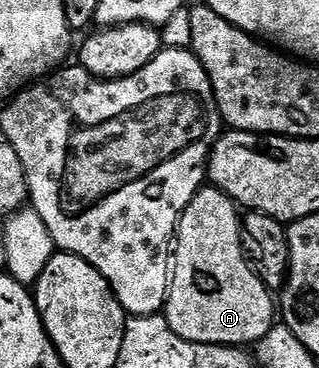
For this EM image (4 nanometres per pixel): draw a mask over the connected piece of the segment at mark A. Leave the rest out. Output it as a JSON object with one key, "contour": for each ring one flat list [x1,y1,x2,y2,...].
{"contour":[[210,184,204,185,202,190,198,190,193,196,193,200,187,205,185,208,185,212,179,217,179,229,175,231,175,241,173,243,173,273,171,275,171,285,167,291,167,305,165,307,165,315,172,326,174,332,177,332,177,335,184,337,187,341,195,341,200,342,201,344,209,344,209,345,221,345,221,346,231,346,231,347,242,347,247,348,250,347,252,344,256,344,257,342,261,341,262,338,270,332,271,327,274,326,277,322,277,302,275,302,271,297,273,297,272,291,267,288,267,286,259,279,258,275,255,272,252,263,249,261,249,254,247,258,247,254,243,251,243,244,245,245,245,235,244,230,241,225,241,210,240,207,232,200,225,192,221,192,215,186]]}

